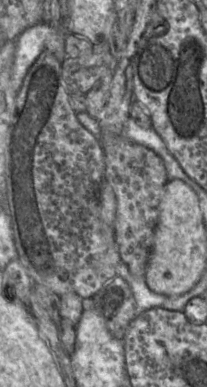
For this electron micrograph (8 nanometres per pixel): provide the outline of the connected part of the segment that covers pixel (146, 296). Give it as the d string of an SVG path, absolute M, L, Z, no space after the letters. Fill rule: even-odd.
M119 262L116 266L117 276L124 279L131 288L135 300L135 316L140 315L144 311L161 307L168 296L157 294L151 291L146 282L145 277L133 276L123 262Z

